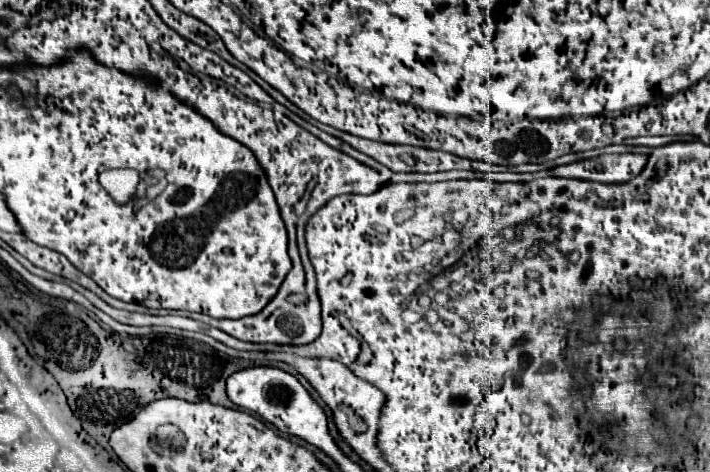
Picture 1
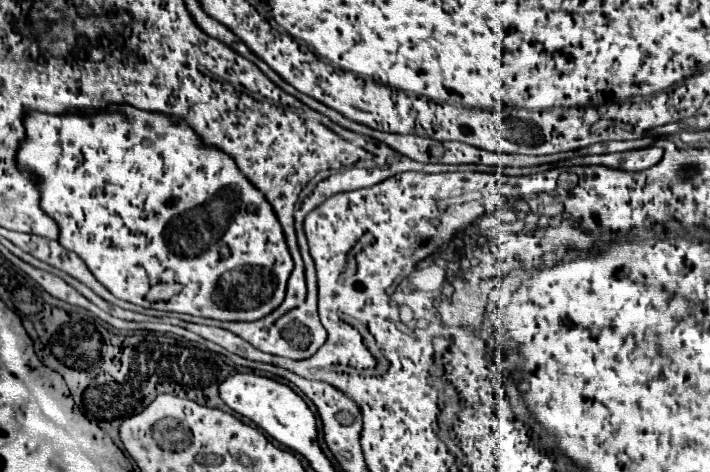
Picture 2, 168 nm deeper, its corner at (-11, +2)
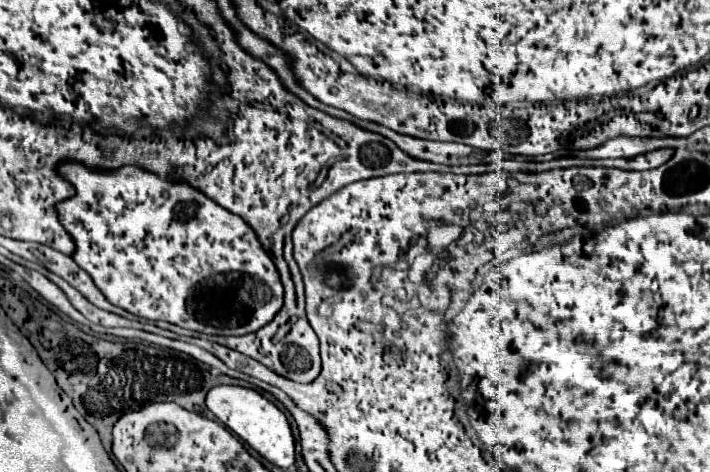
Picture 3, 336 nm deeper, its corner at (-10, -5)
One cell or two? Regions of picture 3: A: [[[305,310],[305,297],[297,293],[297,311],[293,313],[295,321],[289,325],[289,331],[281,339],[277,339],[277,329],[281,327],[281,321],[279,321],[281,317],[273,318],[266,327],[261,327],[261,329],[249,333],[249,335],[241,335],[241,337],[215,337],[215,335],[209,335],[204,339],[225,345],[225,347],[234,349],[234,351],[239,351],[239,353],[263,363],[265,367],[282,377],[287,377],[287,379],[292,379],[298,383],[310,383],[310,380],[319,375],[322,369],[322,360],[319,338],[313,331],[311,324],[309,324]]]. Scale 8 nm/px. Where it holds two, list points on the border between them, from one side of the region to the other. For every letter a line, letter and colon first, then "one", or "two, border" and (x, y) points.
A: one

